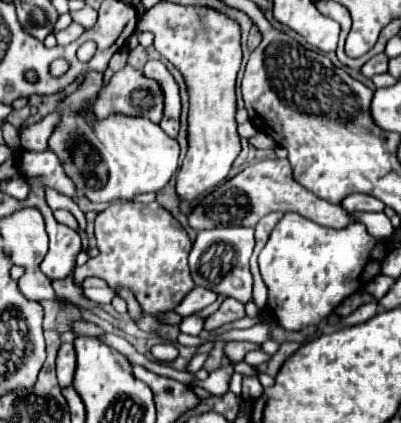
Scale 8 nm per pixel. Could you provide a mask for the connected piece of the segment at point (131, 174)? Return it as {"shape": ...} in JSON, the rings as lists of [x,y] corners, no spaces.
{"shape":[[[87,72],[85,82],[65,102],[61,102],[63,118],[55,126],[49,148],[59,156],[65,174],[75,182],[77,190],[91,202],[131,200],[135,194],[159,192],[171,180],[179,166],[179,144],[161,132],[159,124],[147,118],[109,116],[95,122],[87,104],[95,102],[103,86],[103,74]]]}

